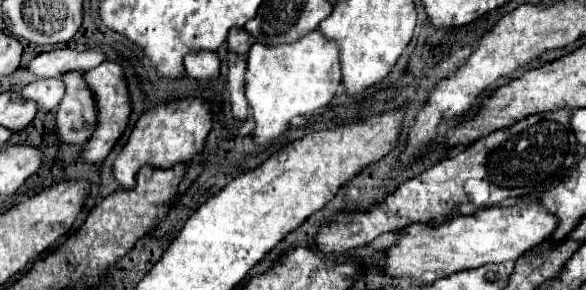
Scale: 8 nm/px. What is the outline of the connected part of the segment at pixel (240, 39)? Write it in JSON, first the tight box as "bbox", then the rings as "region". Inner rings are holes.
{"bbox":[227,28,255,54],"region":[[[233,28],[229,30],[229,36],[227,36],[227,42],[229,42],[229,48],[231,50],[237,50],[239,54],[247,54],[251,44],[255,42],[253,36],[249,32],[245,32],[243,28]]]}

